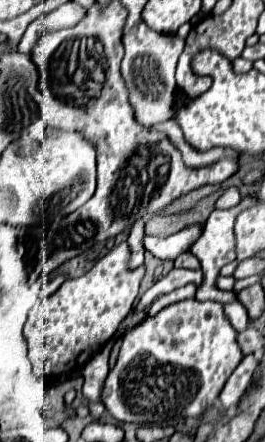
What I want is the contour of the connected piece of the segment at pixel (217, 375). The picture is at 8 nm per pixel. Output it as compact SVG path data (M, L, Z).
M195 298L175 302L163 308L157 316L143 320L141 324L123 334L121 352L115 368L105 378L101 402L105 410L119 422L163 424L171 418L197 418L213 406L223 384L237 368L241 358L243 356L237 344L237 332L227 322L221 304L197 302Z

